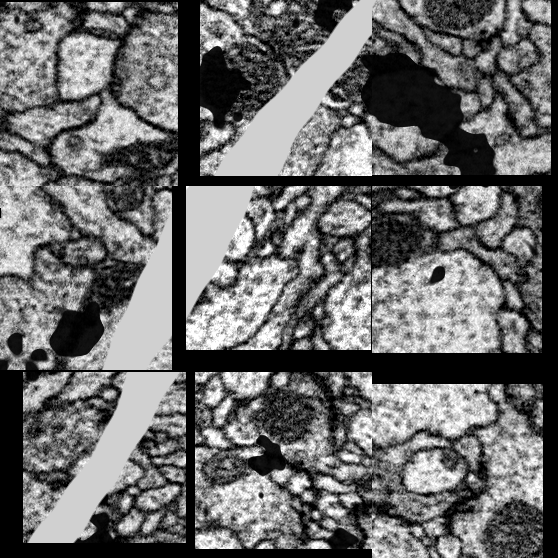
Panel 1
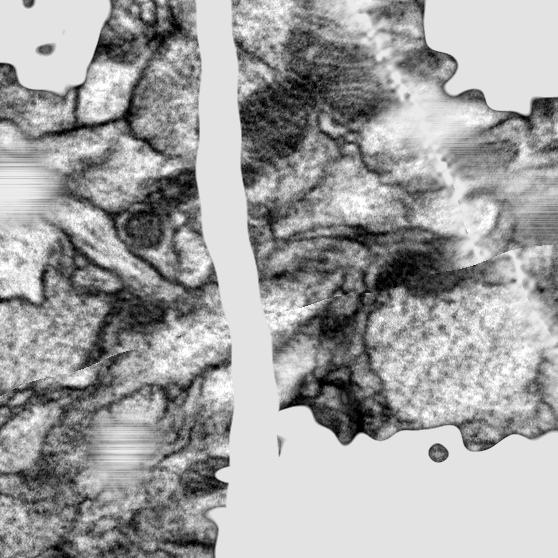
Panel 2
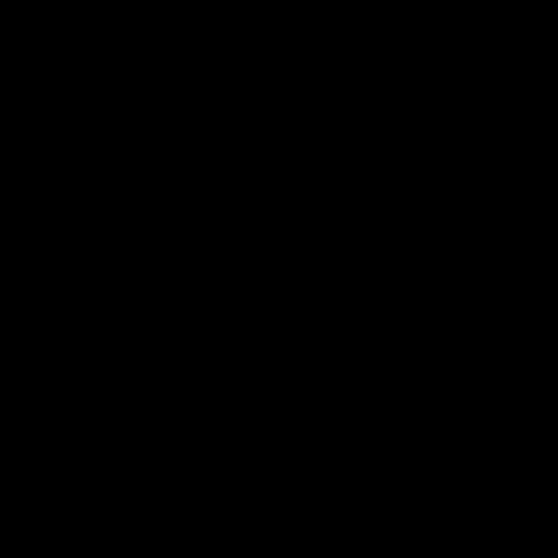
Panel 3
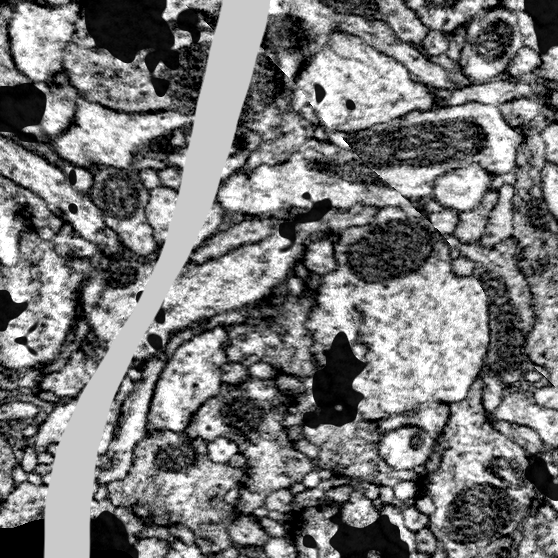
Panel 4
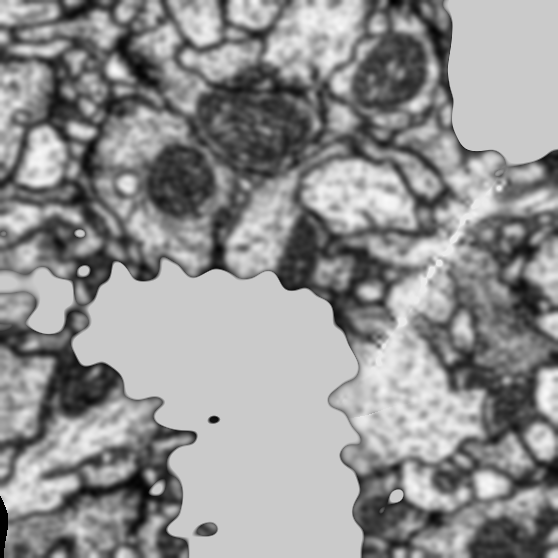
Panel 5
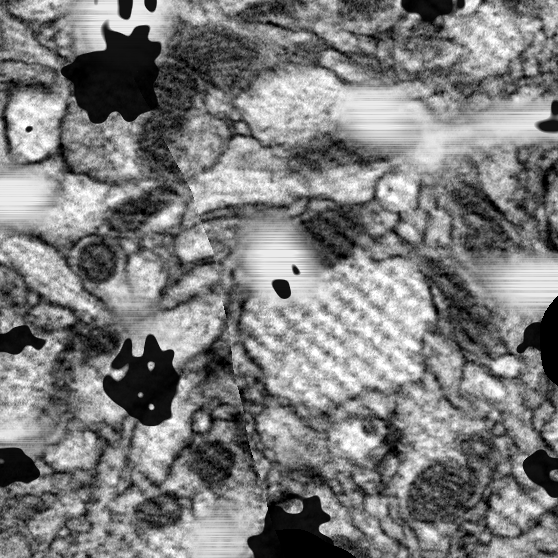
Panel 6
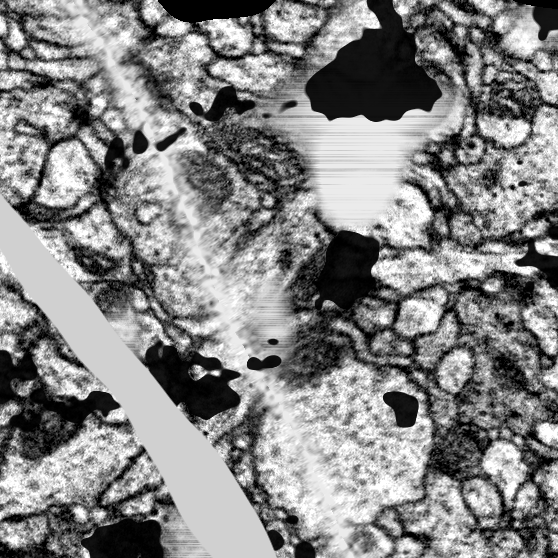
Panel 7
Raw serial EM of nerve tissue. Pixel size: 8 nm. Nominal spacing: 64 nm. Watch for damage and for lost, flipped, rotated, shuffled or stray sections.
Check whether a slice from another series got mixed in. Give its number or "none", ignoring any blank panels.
none

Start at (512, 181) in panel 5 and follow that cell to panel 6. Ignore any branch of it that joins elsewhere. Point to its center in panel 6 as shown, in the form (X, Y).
(527, 95)

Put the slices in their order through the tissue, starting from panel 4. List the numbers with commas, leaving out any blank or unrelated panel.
4, 6, 2, 1, 7, 5

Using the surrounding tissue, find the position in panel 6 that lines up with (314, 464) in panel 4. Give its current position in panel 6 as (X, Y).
(272, 459)

